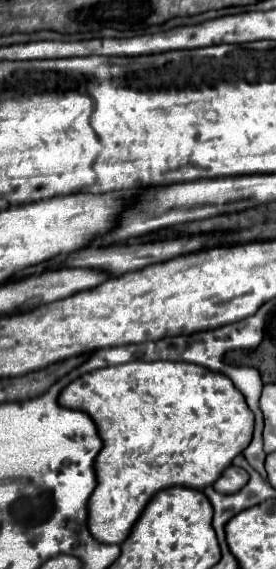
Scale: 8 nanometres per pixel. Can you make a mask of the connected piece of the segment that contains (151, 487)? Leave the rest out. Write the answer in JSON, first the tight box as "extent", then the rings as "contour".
{"extent":[59,361,255,543],"contour":[[[131,361],[95,369],[69,383],[61,391],[59,403],[89,413],[103,439],[103,449],[95,461],[97,487],[89,499],[89,531],[101,543],[123,543],[157,491],[171,485],[195,489],[213,485],[231,461],[247,449],[255,427],[253,413],[231,379],[195,363]]]}

